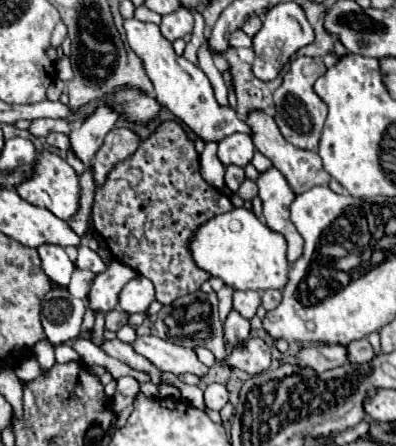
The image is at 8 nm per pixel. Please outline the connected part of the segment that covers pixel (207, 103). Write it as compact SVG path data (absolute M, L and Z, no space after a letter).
M135 18L125 20L125 32L127 32L127 42L131 50L143 60L145 72L151 78L155 86L157 100L167 106L179 122L191 128L191 132L203 140L203 142L219 142L229 134L243 132L251 136L251 126L237 116L237 112L231 106L219 106L211 82L203 74L201 68L197 68L193 62L185 60L183 56L177 56L171 42L161 34L157 24L149 22L139 22Z

